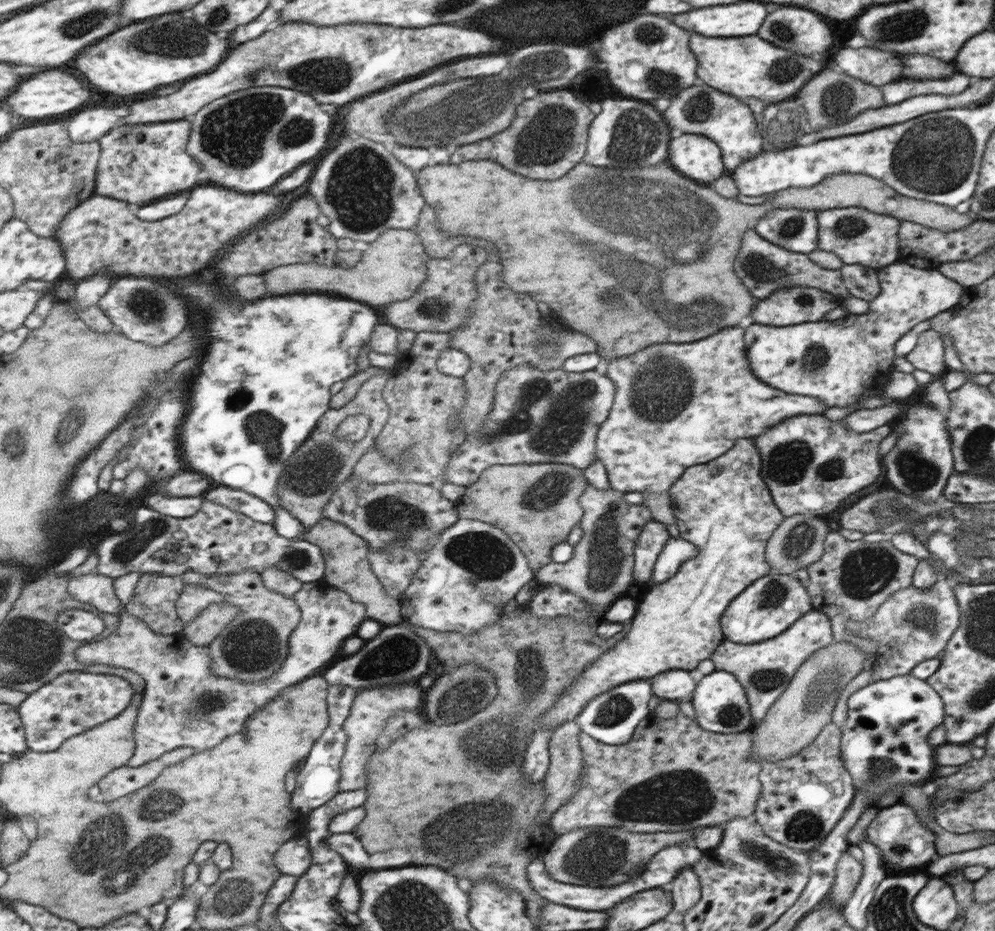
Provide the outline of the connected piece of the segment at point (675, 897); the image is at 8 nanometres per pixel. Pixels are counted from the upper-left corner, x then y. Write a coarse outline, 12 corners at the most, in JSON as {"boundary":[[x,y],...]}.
{"boundary":[[692,866],[683,868],[664,888],[674,914],[686,914],[701,897]]}

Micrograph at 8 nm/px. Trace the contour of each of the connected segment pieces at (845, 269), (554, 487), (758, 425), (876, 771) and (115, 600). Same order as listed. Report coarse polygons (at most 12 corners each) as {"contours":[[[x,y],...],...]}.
{"contours":[[[841,268],[849,294],[873,301],[881,291],[877,269]],[[566,464],[495,465],[459,519],[496,524],[536,573],[583,524],[588,478]],[[740,325],[610,359],[599,428],[611,489],[686,468],[792,416]],[[912,674],[849,696],[841,759],[879,806],[939,765],[946,705]],[[98,573],[74,577],[72,596],[119,615],[115,579]]]}

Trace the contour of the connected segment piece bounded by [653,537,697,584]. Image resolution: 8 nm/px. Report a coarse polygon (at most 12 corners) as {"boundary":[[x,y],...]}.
{"boundary":[[681,537],[667,540],[655,563],[657,584],[667,581],[697,548]]}

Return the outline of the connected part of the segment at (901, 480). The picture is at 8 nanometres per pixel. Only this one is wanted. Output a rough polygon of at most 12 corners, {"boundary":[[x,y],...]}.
{"boundary":[[906,405],[886,453],[898,493],[936,503],[954,474],[947,412]]}

